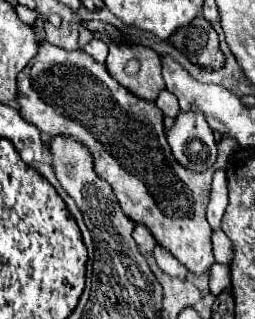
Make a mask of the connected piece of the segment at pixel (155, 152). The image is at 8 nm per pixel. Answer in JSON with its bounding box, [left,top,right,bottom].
[17,47,239,273]

